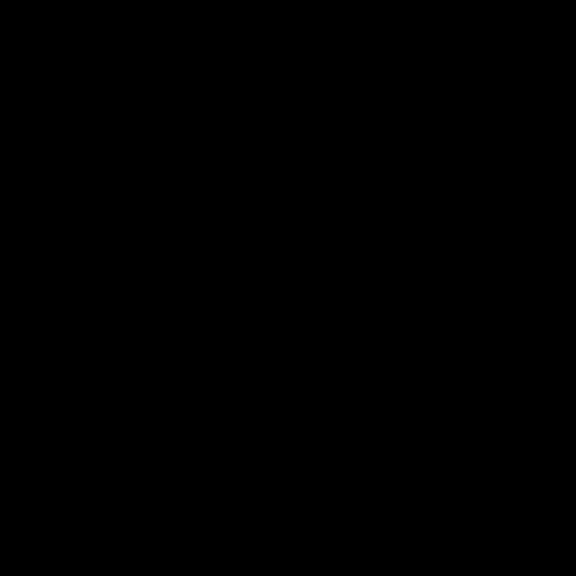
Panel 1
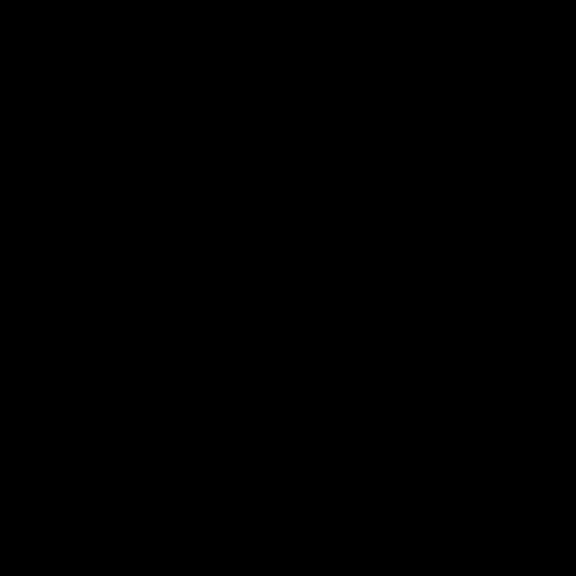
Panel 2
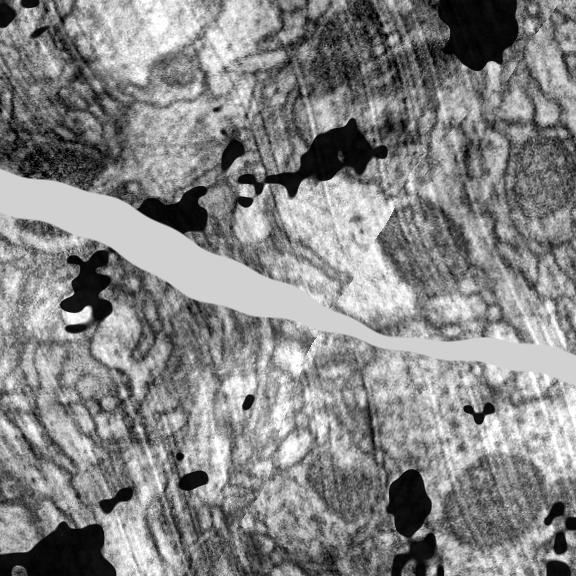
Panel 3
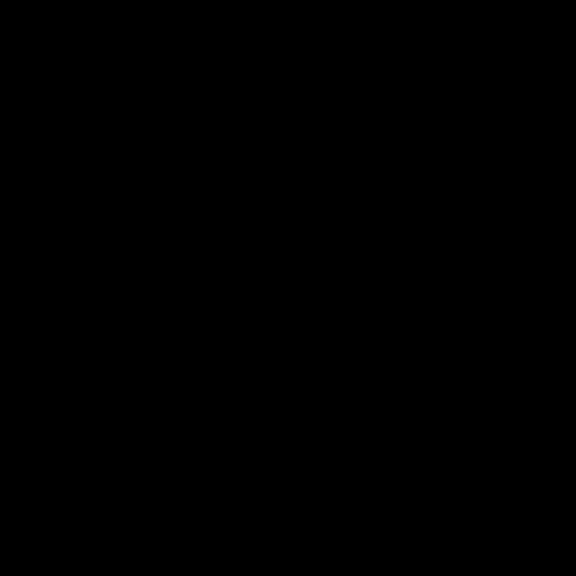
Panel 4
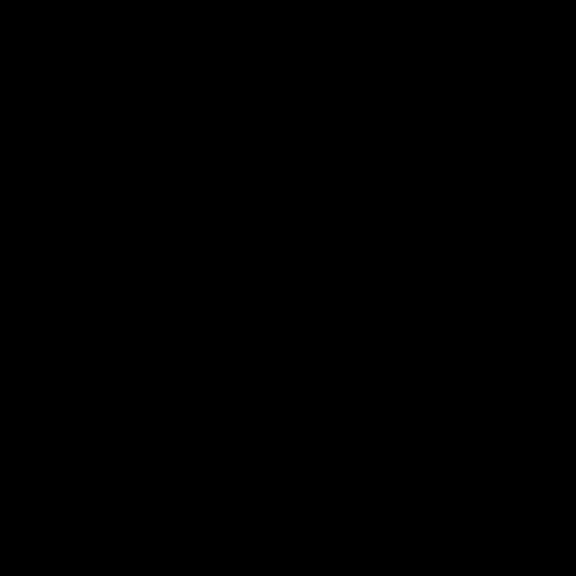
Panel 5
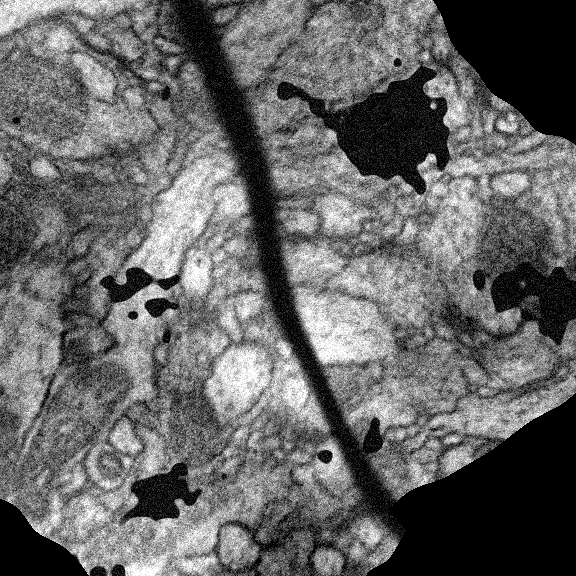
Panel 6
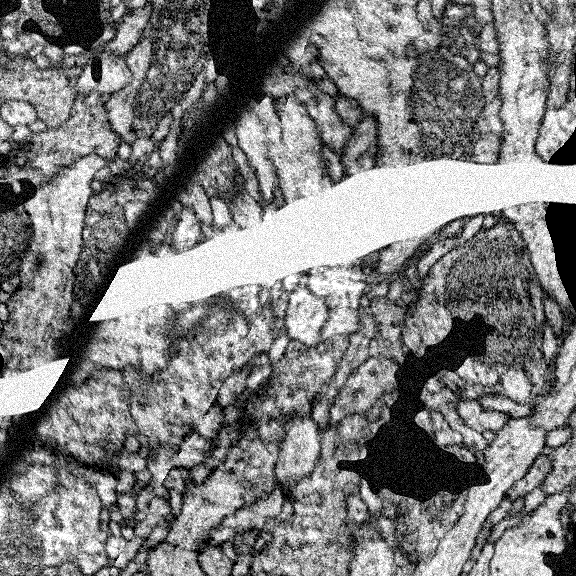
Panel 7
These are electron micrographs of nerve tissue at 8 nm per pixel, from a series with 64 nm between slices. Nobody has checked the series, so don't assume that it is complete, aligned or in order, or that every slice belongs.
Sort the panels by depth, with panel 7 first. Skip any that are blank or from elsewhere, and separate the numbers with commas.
7, 6, 3

